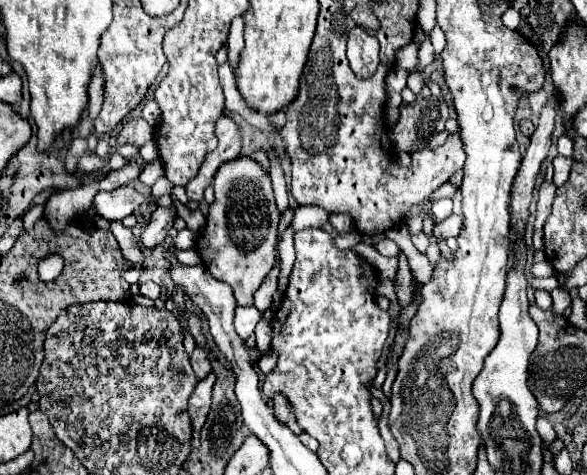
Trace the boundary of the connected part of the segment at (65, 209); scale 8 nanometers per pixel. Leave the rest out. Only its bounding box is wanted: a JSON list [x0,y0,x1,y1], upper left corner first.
[44,183,100,231]

